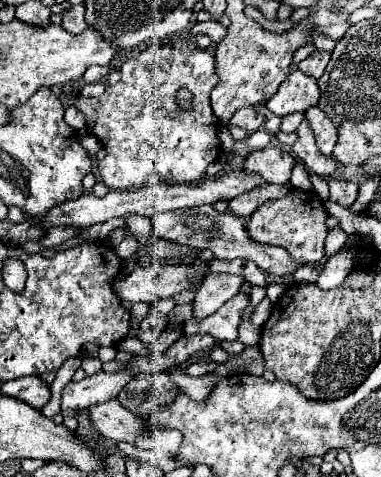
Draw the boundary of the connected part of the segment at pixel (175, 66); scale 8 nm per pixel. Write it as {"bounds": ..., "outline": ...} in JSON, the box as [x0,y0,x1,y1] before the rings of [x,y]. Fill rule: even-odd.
{"bounds":[67,40,221,190],"outline":[[[156,40],[154,43],[148,41],[143,42],[126,51],[126,55],[121,53],[121,59],[126,59],[125,62],[123,62],[123,66],[119,68],[121,80],[119,80],[117,84],[113,84],[113,86],[107,86],[105,92],[103,92],[101,96],[97,96],[97,98],[81,98],[79,94],[75,94],[75,90],[73,90],[71,86],[67,86],[67,94],[73,98],[73,104],[85,114],[89,132],[95,134],[95,136],[101,140],[103,148],[107,150],[107,156],[99,162],[99,174],[101,174],[101,178],[103,178],[103,184],[109,186],[109,188],[113,188],[113,190],[133,190],[133,188],[141,188],[143,184],[147,184],[147,182],[151,182],[151,180],[161,180],[161,182],[169,182],[169,184],[189,184],[189,182],[195,182],[195,180],[203,178],[207,166],[209,166],[211,162],[215,162],[215,158],[217,158],[217,160],[221,158],[221,142],[219,142],[219,136],[217,136],[217,132],[219,132],[219,122],[217,122],[217,118],[215,118],[215,114],[213,114],[213,110],[211,110],[211,104],[209,104],[209,94],[211,94],[213,86],[217,84],[215,58],[211,56],[209,50],[203,50],[203,48],[199,48],[197,44],[193,44],[193,42],[183,42],[183,40],[179,40],[179,42],[175,42],[175,44],[165,44],[165,46],[159,46],[159,48],[157,48],[158,41],[159,40]],[[179,88],[191,90],[191,94],[193,94],[193,110],[189,110],[189,112],[187,112],[187,110],[179,110],[179,106],[177,106],[177,102],[175,102],[175,94],[177,94]]]}

